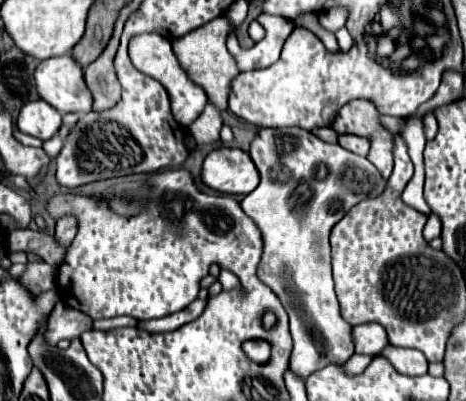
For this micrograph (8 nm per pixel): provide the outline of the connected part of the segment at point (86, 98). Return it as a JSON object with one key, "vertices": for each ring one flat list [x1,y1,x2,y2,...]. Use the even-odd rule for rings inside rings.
{"vertices":[[71,53,41,61,35,69,37,93,43,101,63,113,89,113,91,93,83,79,83,69]]}

